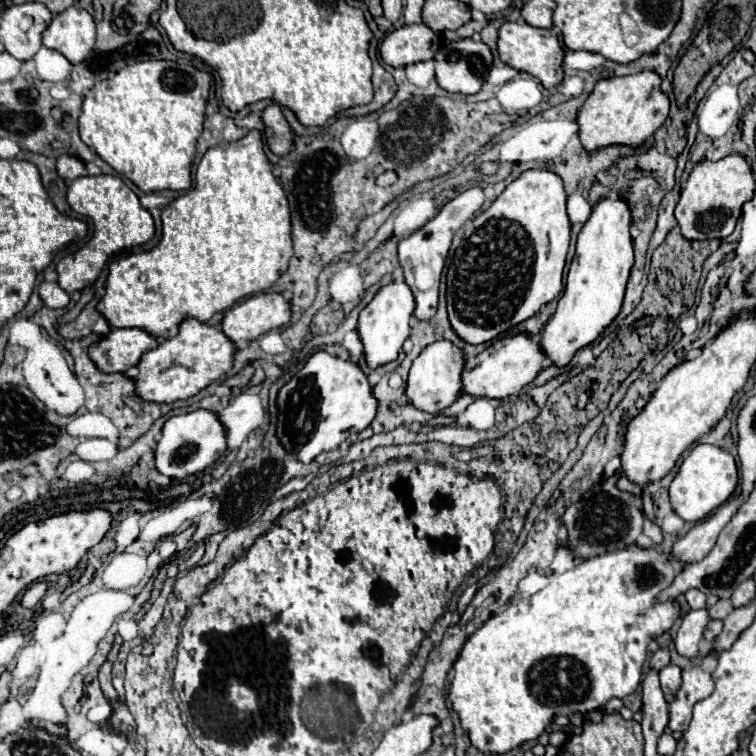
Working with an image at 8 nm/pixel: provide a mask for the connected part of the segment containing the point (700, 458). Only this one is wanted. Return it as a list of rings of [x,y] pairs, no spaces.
[[[698,443],[690,451],[690,455],[682,461],[674,481],[670,483],[670,503],[672,509],[690,523],[696,523],[710,515],[716,507],[720,507],[736,489],[738,485],[738,469],[734,457],[716,447],[716,445],[704,445]]]

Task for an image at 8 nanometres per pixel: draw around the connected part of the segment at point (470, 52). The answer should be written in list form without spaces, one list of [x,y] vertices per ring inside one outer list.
[[[460,39],[446,43],[436,55],[436,79],[448,93],[472,95],[478,93],[492,69],[492,51],[486,43]]]

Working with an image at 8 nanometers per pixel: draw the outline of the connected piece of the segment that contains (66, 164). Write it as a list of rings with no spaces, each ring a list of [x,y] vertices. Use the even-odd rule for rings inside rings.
[[[60,155],[56,167],[58,167],[60,177],[66,179],[66,181],[74,181],[74,179],[78,179],[82,175],[88,175],[84,163],[78,157],[72,157],[72,155]]]

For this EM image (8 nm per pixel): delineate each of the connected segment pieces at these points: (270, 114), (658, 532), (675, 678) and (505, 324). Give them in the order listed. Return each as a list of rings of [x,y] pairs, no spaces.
[[[272,103],[270,107],[264,109],[262,121],[266,125],[266,139],[268,147],[276,155],[288,155],[294,151],[294,141],[292,141],[292,129],[280,109],[280,105]]]
[[[644,519],[644,535],[648,535],[656,545],[662,543],[662,529],[656,523],[652,523],[650,519]]]
[[[668,665],[668,667],[664,667],[662,671],[660,671],[660,687],[662,687],[662,693],[664,693],[664,699],[668,701],[668,703],[672,703],[674,699],[676,699],[676,691],[680,689],[680,683],[682,683],[682,679],[680,679],[680,667],[676,667],[676,665]]]
[[[524,171],[502,195],[466,225],[464,245],[456,249],[446,273],[448,319],[454,333],[470,345],[482,345],[500,333],[534,317],[542,305],[562,293],[562,269],[570,243],[570,219],[566,215],[566,191],[562,179],[552,171]]]

